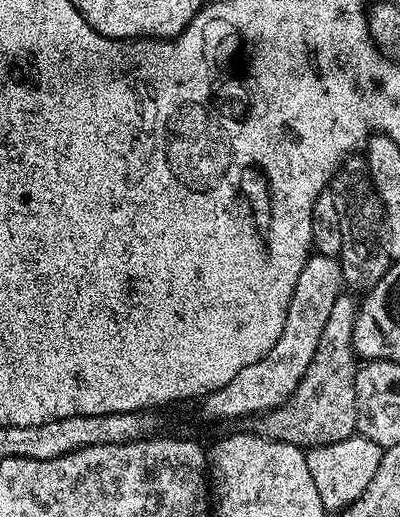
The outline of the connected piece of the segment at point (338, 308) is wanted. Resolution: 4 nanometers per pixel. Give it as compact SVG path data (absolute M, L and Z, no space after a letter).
M342 291L331 306L331 316L323 335L319 335L319 347L311 367L303 375L299 387L279 407L260 414L256 418L255 432L279 443L298 445L306 451L314 445L330 445L357 433L357 408L355 407L355 375L359 358L353 349L353 328L359 308L358 298L349 291Z

